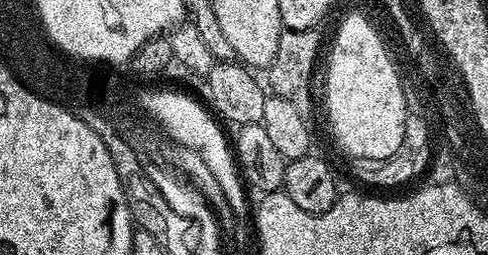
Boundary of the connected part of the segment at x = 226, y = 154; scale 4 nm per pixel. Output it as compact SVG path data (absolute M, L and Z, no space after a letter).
M157 87L157 97L143 99L139 105L142 110L146 109L154 117L152 120L165 133L166 131L169 132L166 134L172 140L192 149L197 149L199 155L203 155L203 159L207 162L207 167L211 167L212 173L215 174L215 179L220 184L223 195L227 198L227 203L231 203L233 214L239 219L245 219L248 213L250 216L251 201L249 205L248 197L250 194L247 192L247 186L241 176L241 171L237 168L237 158L230 138L228 136L225 138L224 131L220 129L222 126L219 124L218 118L202 102L201 106L195 98L188 97L185 93L176 93L175 90L167 89L167 87Z

